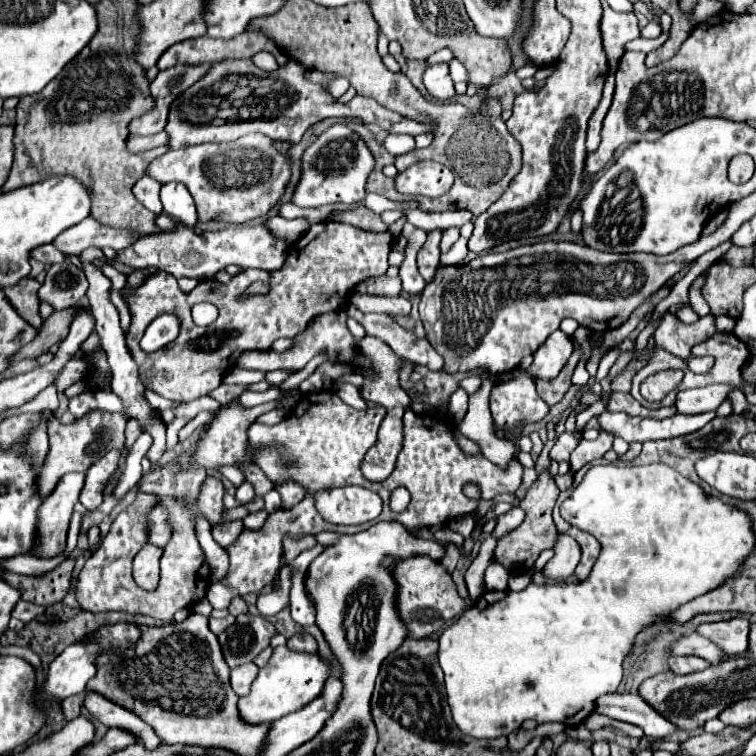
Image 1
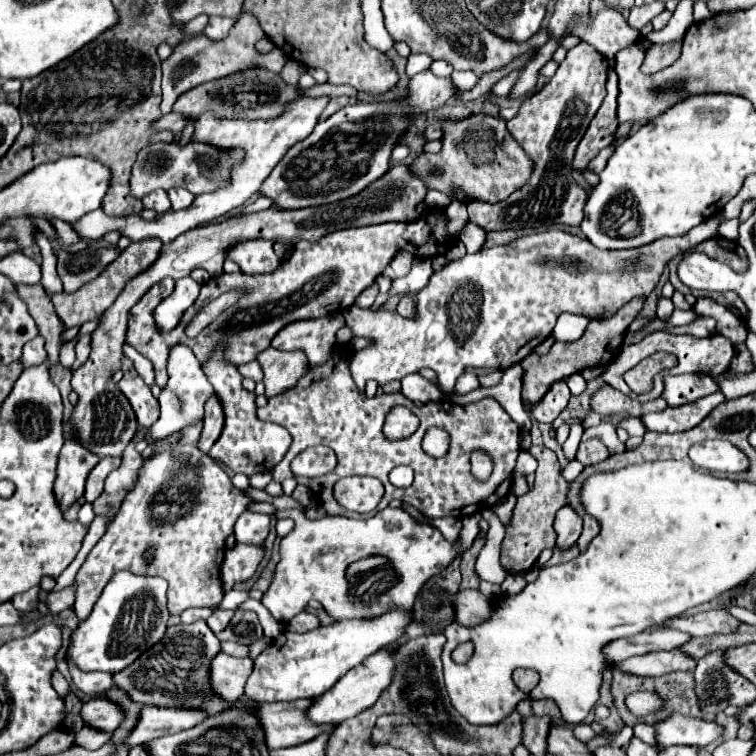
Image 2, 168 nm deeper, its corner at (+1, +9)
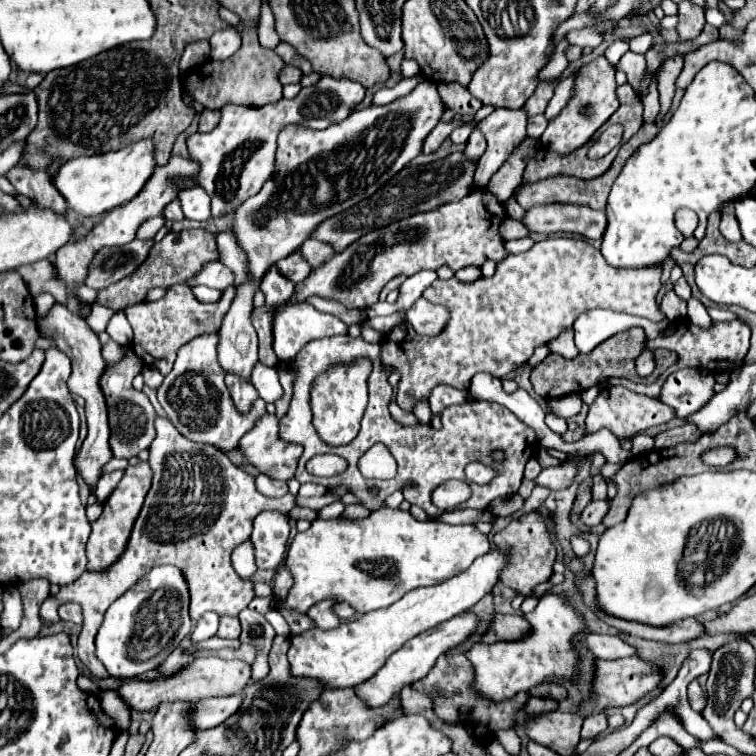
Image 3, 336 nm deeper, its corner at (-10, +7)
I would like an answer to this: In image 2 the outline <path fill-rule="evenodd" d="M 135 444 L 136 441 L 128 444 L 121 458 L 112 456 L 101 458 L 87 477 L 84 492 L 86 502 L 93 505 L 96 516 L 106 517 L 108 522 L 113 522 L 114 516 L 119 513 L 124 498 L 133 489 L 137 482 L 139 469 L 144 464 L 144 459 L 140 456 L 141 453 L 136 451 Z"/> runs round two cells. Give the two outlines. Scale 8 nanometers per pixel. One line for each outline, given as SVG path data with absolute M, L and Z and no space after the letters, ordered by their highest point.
M136 441L127 445L121 456L118 469L111 471L105 479L105 487L100 497L91 503L96 516L106 517L108 522L113 522L114 516L119 513L120 506L137 482L139 469L144 464L144 459L135 448Z
M106 456L101 458L101 461L98 462L92 471L90 471L86 484L84 497L86 502L94 503L105 487L105 479L108 477L111 471L118 469L121 464L121 458Z

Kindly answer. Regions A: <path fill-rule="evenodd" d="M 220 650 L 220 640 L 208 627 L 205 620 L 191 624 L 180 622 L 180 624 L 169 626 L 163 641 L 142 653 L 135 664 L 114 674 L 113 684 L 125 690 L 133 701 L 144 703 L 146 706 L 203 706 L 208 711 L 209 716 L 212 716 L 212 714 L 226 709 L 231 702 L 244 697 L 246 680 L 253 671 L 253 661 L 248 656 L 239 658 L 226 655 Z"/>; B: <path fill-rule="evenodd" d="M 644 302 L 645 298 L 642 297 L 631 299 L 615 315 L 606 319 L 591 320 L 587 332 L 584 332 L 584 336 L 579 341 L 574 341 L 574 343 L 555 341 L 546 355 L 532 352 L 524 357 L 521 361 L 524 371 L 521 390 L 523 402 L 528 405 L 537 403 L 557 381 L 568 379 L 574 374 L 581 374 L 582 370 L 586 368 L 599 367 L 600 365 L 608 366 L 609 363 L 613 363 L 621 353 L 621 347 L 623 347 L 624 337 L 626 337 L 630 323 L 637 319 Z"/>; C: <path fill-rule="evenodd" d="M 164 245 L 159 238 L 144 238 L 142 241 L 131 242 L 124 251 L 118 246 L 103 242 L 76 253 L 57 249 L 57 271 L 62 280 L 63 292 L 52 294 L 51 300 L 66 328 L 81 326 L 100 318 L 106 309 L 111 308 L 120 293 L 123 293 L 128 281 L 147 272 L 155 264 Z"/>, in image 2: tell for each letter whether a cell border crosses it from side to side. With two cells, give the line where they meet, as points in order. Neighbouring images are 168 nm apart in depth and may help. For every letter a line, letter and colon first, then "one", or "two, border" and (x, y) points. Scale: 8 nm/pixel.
A: two, border (219, 652), (209, 662), (207, 682), (208, 687), (221, 700), (229, 703)
B: one
C: two, border (122, 250), (110, 264), (86, 284), (71, 292), (63, 292)

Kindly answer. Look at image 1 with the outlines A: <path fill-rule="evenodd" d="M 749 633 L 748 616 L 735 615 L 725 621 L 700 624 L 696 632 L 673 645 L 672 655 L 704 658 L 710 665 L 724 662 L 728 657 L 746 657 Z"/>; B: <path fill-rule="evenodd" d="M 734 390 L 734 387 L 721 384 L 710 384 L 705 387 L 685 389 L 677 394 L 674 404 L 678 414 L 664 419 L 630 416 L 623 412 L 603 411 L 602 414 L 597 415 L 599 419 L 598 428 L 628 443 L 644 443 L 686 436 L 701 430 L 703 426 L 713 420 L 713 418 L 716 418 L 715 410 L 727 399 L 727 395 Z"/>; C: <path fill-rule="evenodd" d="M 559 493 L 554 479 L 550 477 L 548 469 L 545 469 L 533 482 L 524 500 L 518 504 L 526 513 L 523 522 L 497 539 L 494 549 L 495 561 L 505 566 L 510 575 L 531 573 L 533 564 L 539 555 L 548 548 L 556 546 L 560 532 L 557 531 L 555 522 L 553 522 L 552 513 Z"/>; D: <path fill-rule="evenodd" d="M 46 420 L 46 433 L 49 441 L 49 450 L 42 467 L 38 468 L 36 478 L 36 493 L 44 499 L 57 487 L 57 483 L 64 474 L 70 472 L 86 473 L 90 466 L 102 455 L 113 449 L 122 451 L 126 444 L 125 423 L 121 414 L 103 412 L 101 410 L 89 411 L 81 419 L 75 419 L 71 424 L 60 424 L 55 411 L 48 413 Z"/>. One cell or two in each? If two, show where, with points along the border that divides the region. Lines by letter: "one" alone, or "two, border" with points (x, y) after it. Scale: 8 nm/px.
A: two, border (696, 630), (701, 635), (708, 637), (728, 656)
B: two, border (714, 411), (696, 413), (678, 414)
C: one
D: one

